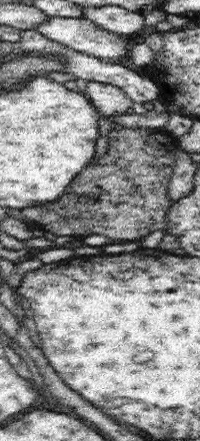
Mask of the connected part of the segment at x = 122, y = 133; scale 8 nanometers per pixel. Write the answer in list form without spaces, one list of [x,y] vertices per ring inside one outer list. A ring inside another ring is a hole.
[[[111,121],[111,129],[108,132],[108,148],[107,152],[99,159],[99,162],[91,162],[91,166],[87,166],[87,170],[83,170],[75,180],[73,184],[67,186],[65,194],[57,200],[57,202],[45,203],[44,205],[37,205],[35,207],[27,207],[21,209],[21,214],[28,218],[28,222],[35,222],[35,224],[43,224],[45,230],[51,230],[55,232],[57,236],[89,236],[89,234],[103,234],[109,236],[111,240],[122,241],[136,241],[141,243],[142,241],[154,240],[163,229],[168,226],[166,222],[166,214],[171,206],[173,200],[167,196],[167,185],[169,184],[169,177],[175,168],[175,150],[180,148],[176,137],[169,137],[169,134],[162,129],[151,128],[125,128],[124,126],[118,126]]]

